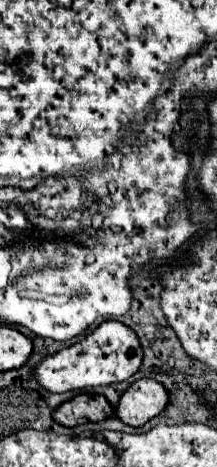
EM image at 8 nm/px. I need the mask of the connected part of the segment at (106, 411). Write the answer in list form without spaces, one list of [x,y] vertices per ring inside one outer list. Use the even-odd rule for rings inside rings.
[[[75,395],[53,411],[53,419],[59,425],[75,427],[81,423],[103,421],[113,415],[113,407],[103,395]]]

